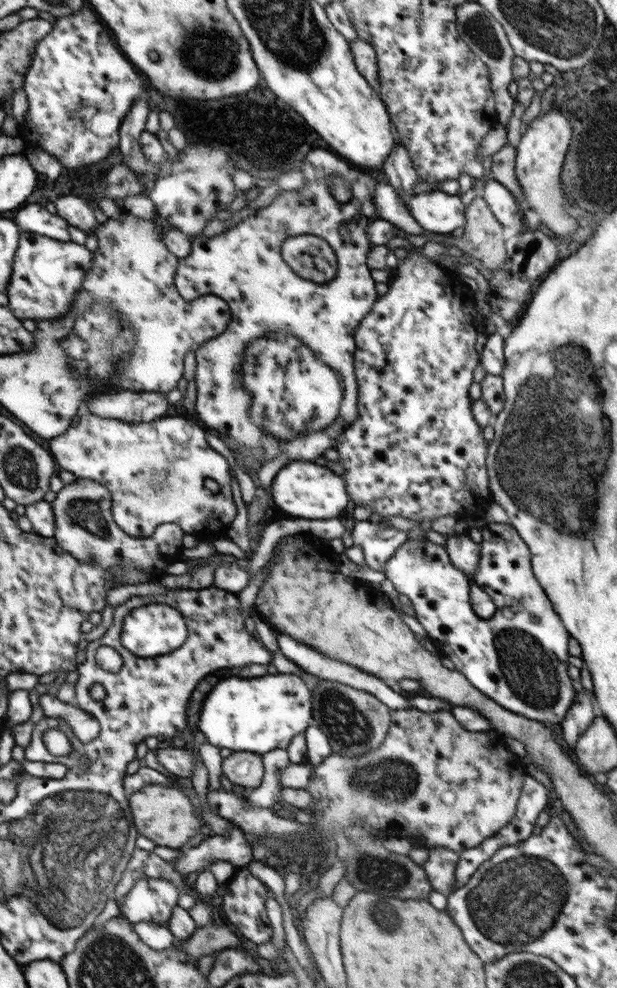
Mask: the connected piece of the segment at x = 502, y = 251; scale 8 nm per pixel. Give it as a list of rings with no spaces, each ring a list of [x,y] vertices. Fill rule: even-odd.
[[[480,193],[465,207],[464,228],[460,240],[455,237],[453,246],[480,260],[490,272],[503,268],[507,253],[502,237],[503,226]]]

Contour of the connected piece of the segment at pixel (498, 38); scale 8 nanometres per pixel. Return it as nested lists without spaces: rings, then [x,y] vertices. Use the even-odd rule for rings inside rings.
[[[466,2],[456,9],[456,22],[459,34],[474,54],[489,68],[491,91],[495,98],[495,107],[499,122],[506,128],[516,108],[516,100],[508,92],[508,84],[514,80],[513,66],[515,52],[510,46],[503,26],[477,2]]]

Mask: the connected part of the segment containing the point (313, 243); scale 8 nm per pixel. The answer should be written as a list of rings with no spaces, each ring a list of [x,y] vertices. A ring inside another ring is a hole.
[[[300,235],[285,239],[281,246],[284,262],[303,280],[326,284],[337,273],[334,249],[316,235]]]

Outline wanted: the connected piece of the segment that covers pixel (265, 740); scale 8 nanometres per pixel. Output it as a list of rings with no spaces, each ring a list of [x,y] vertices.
[[[278,672],[276,674],[267,674],[261,677],[253,677],[250,680],[245,678],[228,678],[228,680],[222,680],[222,682],[217,682],[214,688],[212,688],[212,692],[208,694],[208,698],[206,698],[206,702],[204,702],[203,709],[201,710],[198,728],[205,735],[207,741],[214,746],[217,746],[219,749],[229,748],[232,751],[248,751],[253,753],[258,753],[259,755],[266,754],[271,750],[276,748],[284,748],[286,749],[289,745],[289,742],[296,736],[297,734],[303,733],[308,725],[313,723],[312,709],[313,709],[313,700],[312,693],[306,684],[300,677],[299,673],[286,673],[286,672]]]

